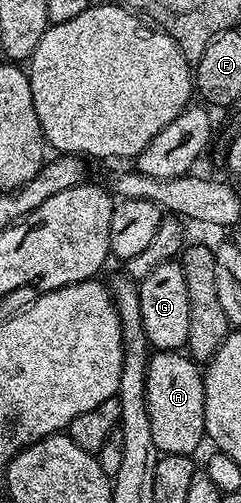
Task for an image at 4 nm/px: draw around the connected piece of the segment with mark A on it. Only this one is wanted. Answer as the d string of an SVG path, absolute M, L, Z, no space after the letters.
M156 351L149 356L148 370L146 371L146 399L148 400L148 410L150 411L150 432L154 434L154 443L160 448L161 454L170 455L192 455L200 444L205 444L206 434L204 431L204 378L202 369L191 357L180 351Z

